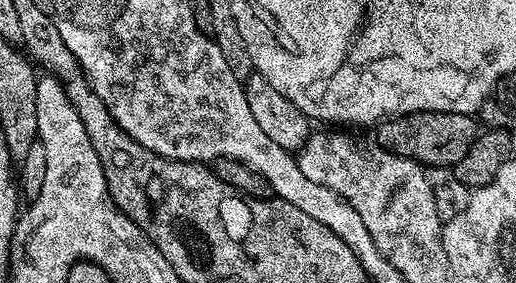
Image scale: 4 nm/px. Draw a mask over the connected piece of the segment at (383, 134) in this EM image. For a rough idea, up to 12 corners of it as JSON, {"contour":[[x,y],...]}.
{"contour":[[410,113],[375,126],[394,155],[454,167],[478,136],[470,113]]}

